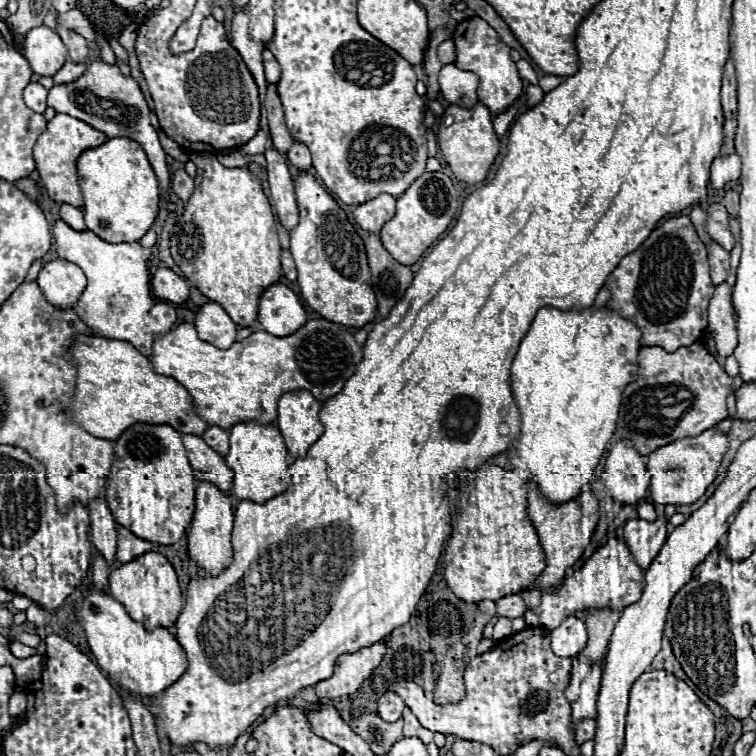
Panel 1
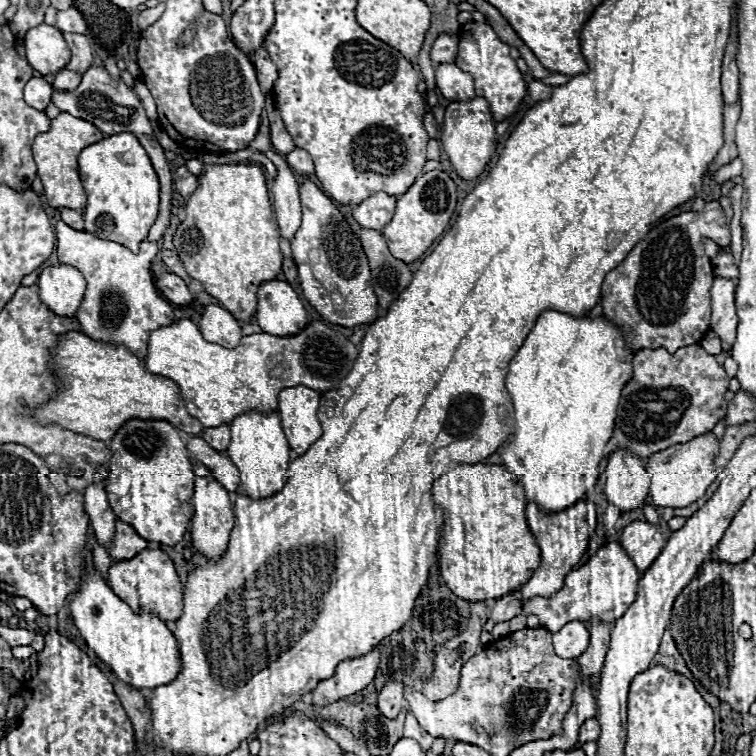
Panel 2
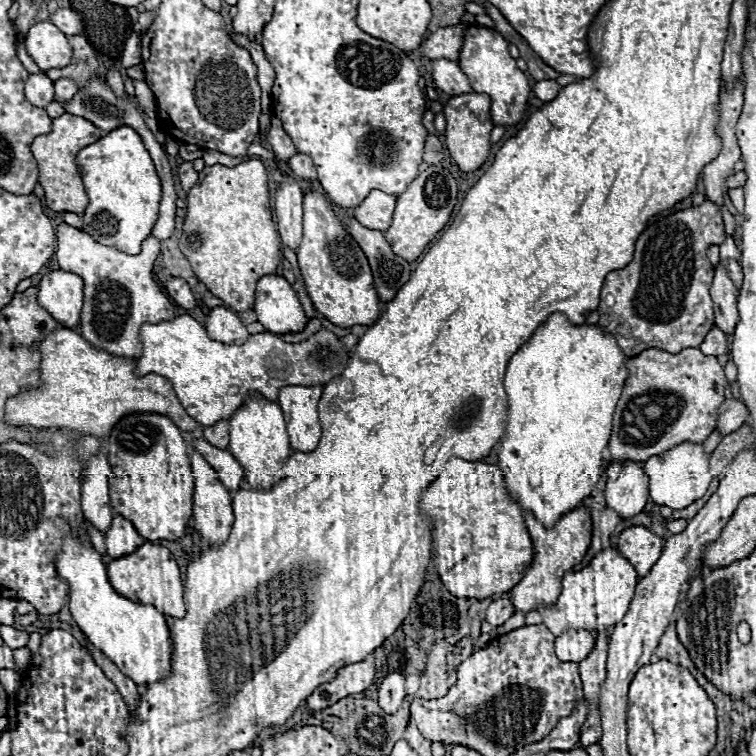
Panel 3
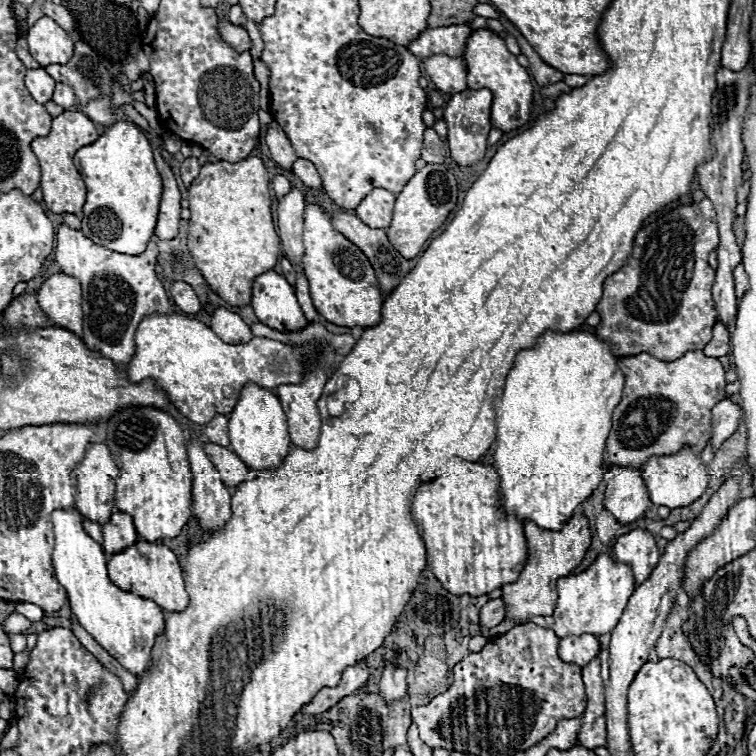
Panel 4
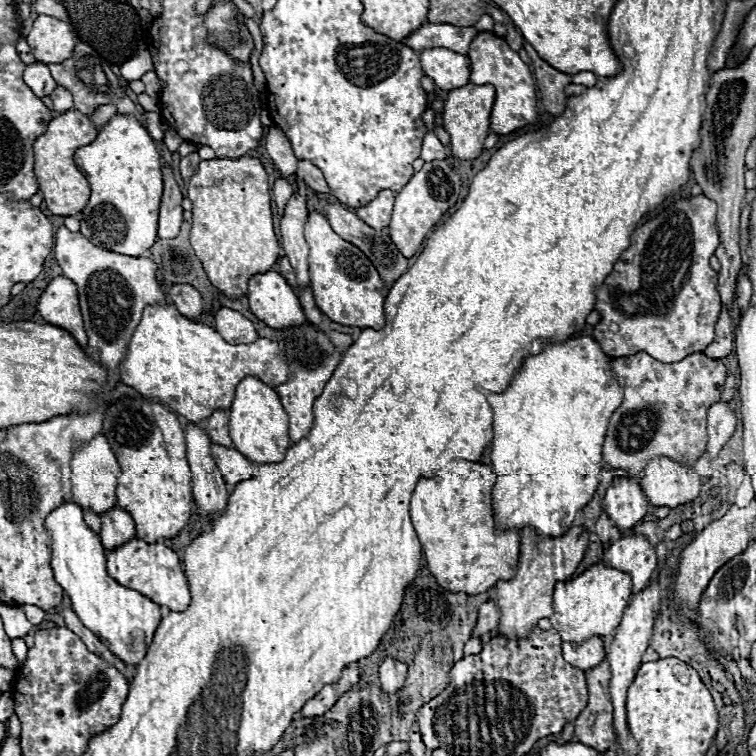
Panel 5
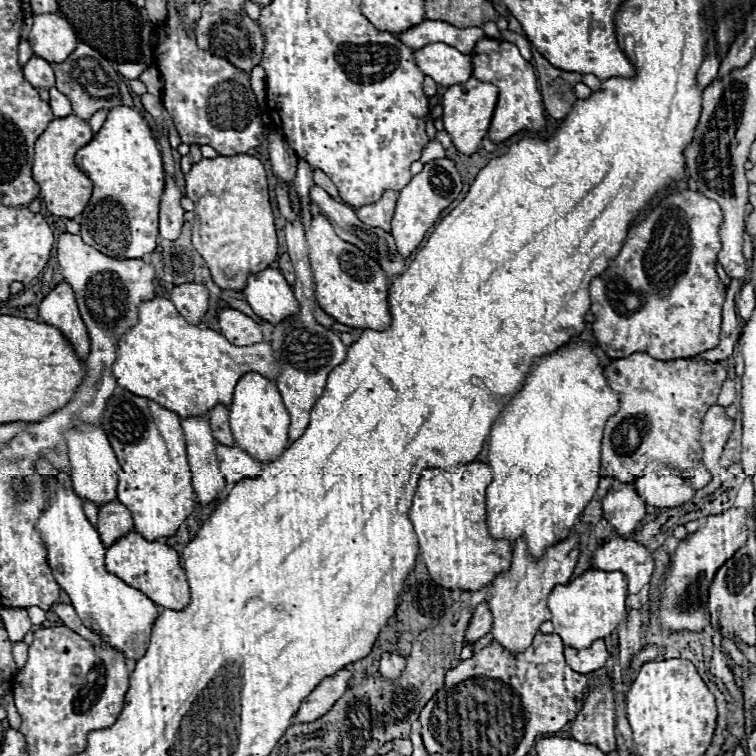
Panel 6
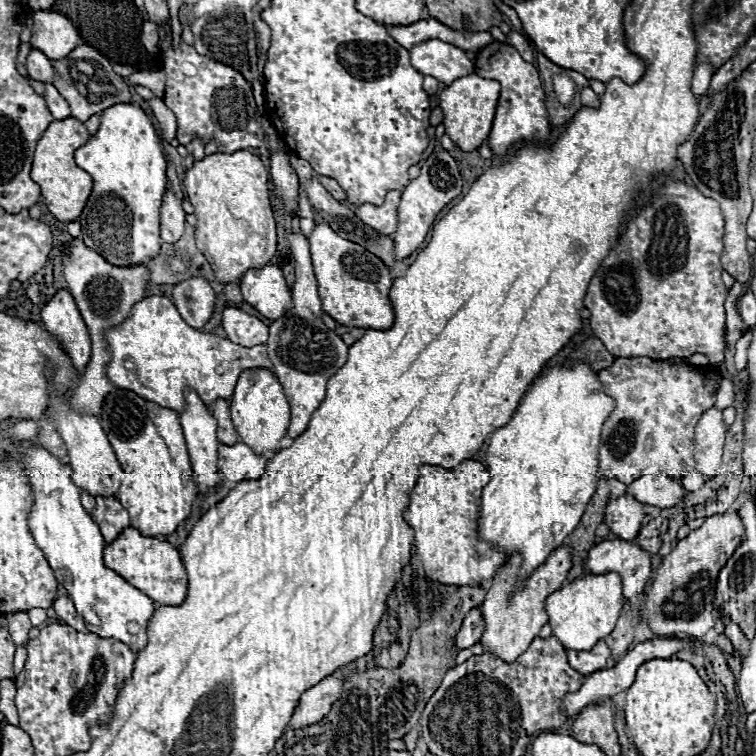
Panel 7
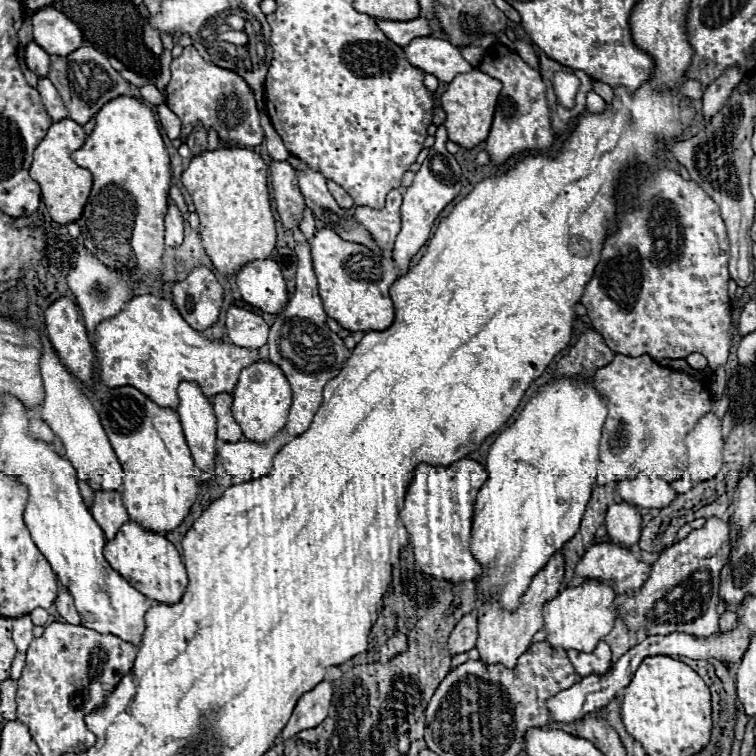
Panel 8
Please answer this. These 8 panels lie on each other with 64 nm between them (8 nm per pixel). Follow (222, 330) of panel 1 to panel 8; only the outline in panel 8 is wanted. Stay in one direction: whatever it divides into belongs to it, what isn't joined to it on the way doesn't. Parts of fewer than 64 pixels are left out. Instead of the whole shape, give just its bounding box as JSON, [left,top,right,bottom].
[226,306,268,348]

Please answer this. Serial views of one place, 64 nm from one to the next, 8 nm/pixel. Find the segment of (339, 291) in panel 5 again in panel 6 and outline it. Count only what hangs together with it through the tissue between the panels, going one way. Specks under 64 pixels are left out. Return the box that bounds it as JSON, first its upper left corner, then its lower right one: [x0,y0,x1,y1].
[306,216,392,330]

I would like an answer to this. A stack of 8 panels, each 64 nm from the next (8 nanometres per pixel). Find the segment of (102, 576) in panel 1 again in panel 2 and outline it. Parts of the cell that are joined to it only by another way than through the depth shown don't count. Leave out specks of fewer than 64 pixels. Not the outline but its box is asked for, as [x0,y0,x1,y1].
[92,542,112,578]

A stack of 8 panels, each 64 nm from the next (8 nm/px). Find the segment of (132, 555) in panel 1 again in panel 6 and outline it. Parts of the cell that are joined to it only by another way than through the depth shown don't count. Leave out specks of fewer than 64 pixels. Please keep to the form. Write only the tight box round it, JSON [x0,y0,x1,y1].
[98,500,134,546]

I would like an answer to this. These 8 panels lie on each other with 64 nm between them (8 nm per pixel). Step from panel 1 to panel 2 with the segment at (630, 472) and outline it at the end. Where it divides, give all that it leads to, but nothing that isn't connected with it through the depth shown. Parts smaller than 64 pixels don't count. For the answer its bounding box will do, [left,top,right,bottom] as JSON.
[604,450,650,512]

